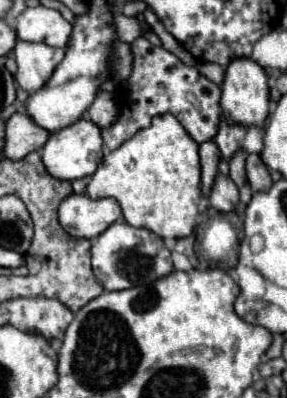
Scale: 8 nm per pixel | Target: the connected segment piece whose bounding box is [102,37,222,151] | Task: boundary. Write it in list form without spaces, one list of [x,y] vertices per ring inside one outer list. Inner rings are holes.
[[[146,37],[134,41],[132,51],[134,51],[134,71],[128,81],[128,99],[120,111],[118,121],[112,127],[102,129],[104,145],[110,151],[118,149],[136,131],[146,129],[152,123],[152,117],[164,113],[172,113],[196,143],[212,141],[218,133],[222,117],[220,115],[222,89],[216,83],[208,81],[204,75],[200,75],[198,69],[186,67],[174,53],[166,51],[164,47],[154,47]],[[134,107],[136,107],[136,121],[132,119]]]

